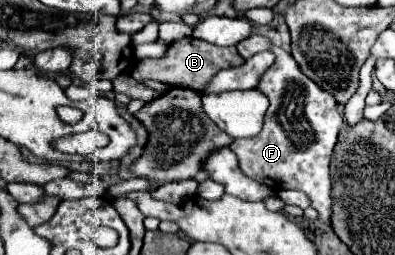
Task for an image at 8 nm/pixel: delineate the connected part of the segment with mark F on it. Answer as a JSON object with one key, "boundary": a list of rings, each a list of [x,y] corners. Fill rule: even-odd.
{"boundary":[[[282,47],[270,49],[276,55],[274,65],[262,75],[258,89],[268,95],[270,107],[264,117],[264,129],[252,139],[234,139],[230,151],[238,157],[240,171],[270,187],[272,191],[296,189],[310,197],[310,205],[318,211],[318,221],[330,225],[332,209],[332,179],[330,157],[336,145],[338,131],[344,123],[338,103],[330,93],[310,81],[290,53]]]}

